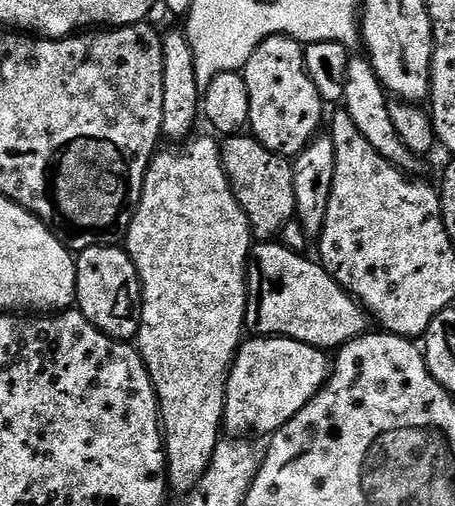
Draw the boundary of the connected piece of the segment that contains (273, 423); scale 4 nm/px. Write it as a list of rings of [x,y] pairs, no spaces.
[[[271,335],[246,339],[237,350],[237,356],[233,359],[227,378],[224,431],[239,438],[248,435],[249,431],[266,432],[266,434],[278,432],[288,420],[299,414],[299,410],[305,408],[306,401],[324,388],[326,380],[331,375],[331,360],[325,356],[328,355],[322,349],[305,345],[287,336]]]

